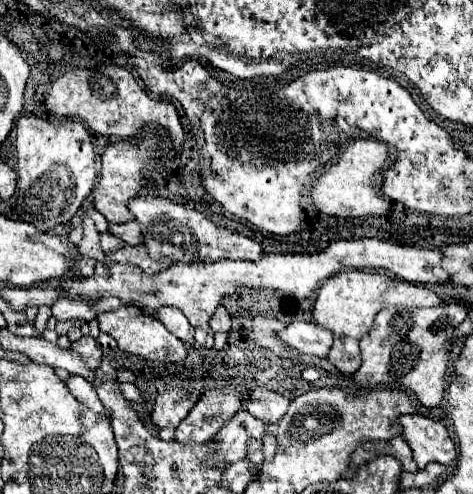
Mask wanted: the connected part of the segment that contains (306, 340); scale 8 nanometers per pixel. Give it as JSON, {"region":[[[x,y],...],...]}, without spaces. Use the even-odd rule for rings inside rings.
{"region":[[[292,321],[284,331],[278,333],[278,337],[286,345],[298,349],[300,353],[308,353],[316,357],[328,357],[334,339],[332,331],[308,321]]]}

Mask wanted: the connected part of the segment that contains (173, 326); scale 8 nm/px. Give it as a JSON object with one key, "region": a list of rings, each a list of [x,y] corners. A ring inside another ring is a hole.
{"region":[[[160,307],[154,313],[150,313],[152,317],[156,317],[158,321],[164,323],[164,327],[174,333],[178,339],[182,339],[184,343],[194,345],[194,327],[188,323],[188,319],[184,317],[182,311],[174,309],[174,307]]]}

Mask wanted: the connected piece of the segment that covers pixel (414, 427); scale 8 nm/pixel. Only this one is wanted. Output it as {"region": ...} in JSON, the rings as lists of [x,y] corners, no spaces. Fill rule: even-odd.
{"region":[[[416,415],[416,417],[400,417],[400,423],[404,427],[404,439],[408,439],[408,443],[412,445],[414,451],[414,461],[418,465],[418,469],[424,469],[428,463],[442,463],[442,465],[452,465],[456,461],[456,445],[450,439],[446,427],[434,419]]]}

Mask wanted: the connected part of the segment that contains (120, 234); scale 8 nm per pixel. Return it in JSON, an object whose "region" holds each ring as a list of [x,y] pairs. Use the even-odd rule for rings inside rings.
{"region":[[[128,221],[122,225],[110,225],[110,233],[128,245],[142,245],[142,237],[140,237],[142,231],[140,231],[138,221]]]}

